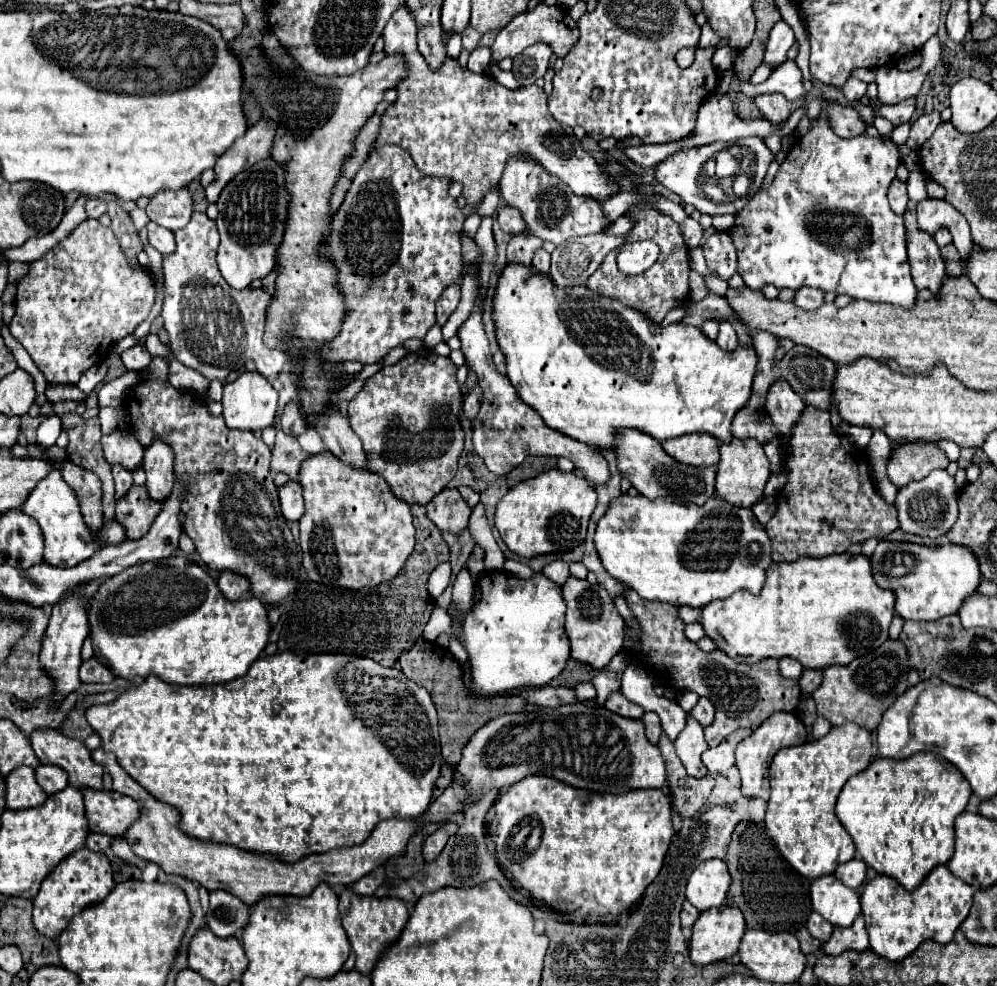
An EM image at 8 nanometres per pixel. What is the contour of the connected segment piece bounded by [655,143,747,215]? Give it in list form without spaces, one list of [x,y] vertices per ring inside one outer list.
[[[715,143],[715,145],[705,145],[705,147],[699,147],[699,149],[689,149],[689,151],[683,151],[683,153],[675,153],[671,157],[667,157],[667,161],[661,161],[657,165],[657,179],[659,183],[663,183],[669,191],[677,193],[685,203],[691,203],[699,213],[707,213],[707,215],[723,215],[723,213],[739,213],[743,209],[743,205],[747,203],[747,197],[741,197],[741,199],[735,199],[731,203],[715,203],[711,199],[705,197],[705,193],[701,193],[701,183],[699,183],[699,177],[701,177],[701,171],[705,167],[705,163],[715,157],[715,153],[719,153],[721,149],[725,149],[727,143]]]

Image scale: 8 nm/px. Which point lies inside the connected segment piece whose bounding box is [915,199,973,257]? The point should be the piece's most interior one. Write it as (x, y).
(932, 214)

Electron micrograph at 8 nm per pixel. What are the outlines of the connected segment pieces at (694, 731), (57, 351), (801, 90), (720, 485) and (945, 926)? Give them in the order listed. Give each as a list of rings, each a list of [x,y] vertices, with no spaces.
[[[691,715],[687,717],[685,729],[675,739],[675,749],[677,749],[677,755],[691,777],[705,777],[707,775],[707,769],[701,763],[701,753],[707,749],[707,743],[703,739],[703,727]]]
[[[87,219],[41,259],[27,263],[27,273],[17,283],[15,317],[9,325],[9,331],[31,355],[47,383],[75,385],[83,371],[103,361],[107,349],[115,341],[127,337],[149,315],[153,301],[155,289],[149,271],[143,267],[129,267],[111,229],[103,227],[97,219]]]
[[[787,61],[787,65],[781,65],[779,69],[775,69],[769,79],[761,85],[751,85],[751,83],[741,83],[739,91],[747,97],[755,97],[759,93],[771,93],[771,91],[779,91],[785,95],[785,99],[789,101],[799,101],[805,97],[805,87],[803,87],[803,77],[799,67],[795,65],[795,61]]]
[[[731,439],[731,443],[721,445],[721,459],[717,465],[715,495],[731,505],[751,507],[763,495],[763,487],[769,479],[769,461],[757,439]]]
[[[947,865],[935,867],[915,891],[903,889],[893,877],[877,875],[861,893],[861,909],[867,923],[871,949],[889,961],[899,961],[913,953],[927,939],[949,943],[953,933],[969,915],[973,893],[975,889],[965,881],[959,881],[959,877],[955,877]]]

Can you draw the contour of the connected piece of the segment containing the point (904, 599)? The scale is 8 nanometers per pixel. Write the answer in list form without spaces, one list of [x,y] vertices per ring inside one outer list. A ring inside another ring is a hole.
[[[881,541],[871,555],[875,581],[883,589],[895,589],[895,611],[903,619],[911,621],[937,621],[947,615],[957,615],[963,601],[977,593],[981,583],[979,559],[965,545],[941,545],[927,547],[917,543],[897,543],[897,541]],[[889,551],[909,551],[915,557],[915,569],[903,577],[893,577],[889,573]]]

